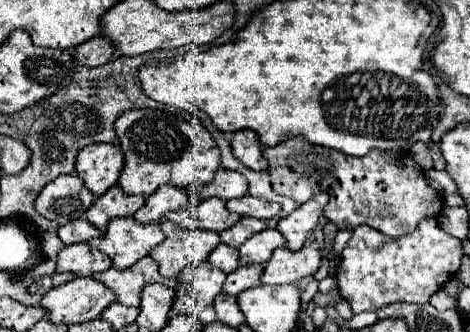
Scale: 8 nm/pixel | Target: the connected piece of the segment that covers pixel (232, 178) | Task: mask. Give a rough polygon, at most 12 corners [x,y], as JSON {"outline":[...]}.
{"outline":[[219,168],[201,198],[221,200],[247,194],[245,176]]}

